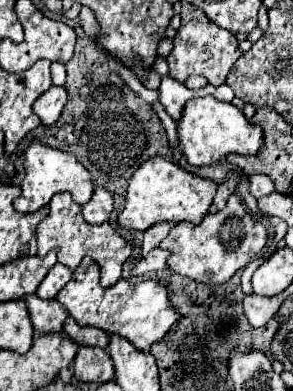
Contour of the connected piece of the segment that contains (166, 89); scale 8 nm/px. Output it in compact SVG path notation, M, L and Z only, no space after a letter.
M163 76L161 80L161 88L159 88L159 94L161 94L161 104L163 108L167 110L167 114L179 122L181 114L183 114L183 108L185 104L191 100L191 98L201 98L201 96L207 96L207 94L213 94L216 91L215 86L207 84L205 88L201 90L189 90L185 84L177 82L177 80L171 80L171 76Z

